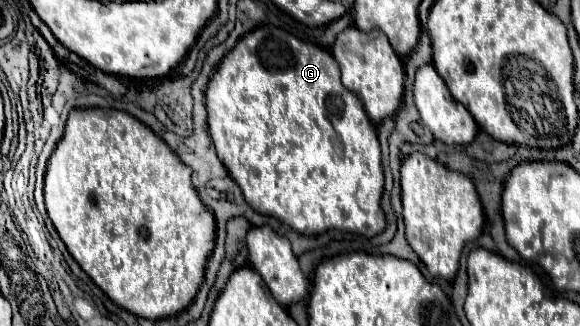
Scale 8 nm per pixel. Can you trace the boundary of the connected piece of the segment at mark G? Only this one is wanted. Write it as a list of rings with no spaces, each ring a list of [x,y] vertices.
[[[272,25],[256,27],[254,31],[240,37],[238,43],[234,45],[234,49],[228,51],[224,55],[224,59],[220,61],[220,65],[216,67],[212,79],[206,87],[206,111],[208,111],[208,133],[214,141],[214,147],[216,147],[216,153],[220,157],[220,161],[224,163],[224,167],[228,169],[232,179],[242,189],[246,201],[258,213],[272,215],[272,217],[284,221],[288,227],[292,227],[294,231],[298,231],[302,235],[320,235],[328,229],[342,229],[342,231],[360,233],[364,237],[374,237],[374,235],[384,231],[386,219],[384,219],[384,213],[380,209],[384,177],[382,177],[380,143],[378,143],[376,127],[370,121],[370,117],[366,115],[366,111],[362,107],[362,101],[342,85],[340,67],[338,67],[336,59],[326,49],[316,47],[316,45],[306,43],[306,41],[300,41],[300,39],[292,37],[290,33],[286,33],[284,29],[278,29],[278,27],[272,27]]]

